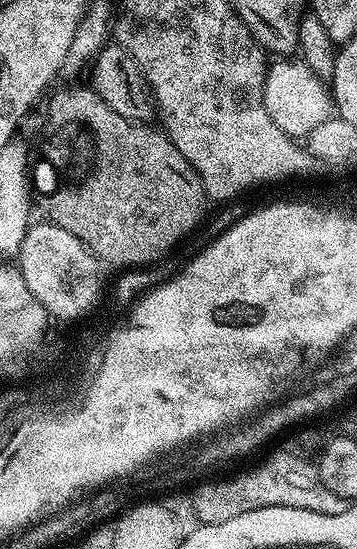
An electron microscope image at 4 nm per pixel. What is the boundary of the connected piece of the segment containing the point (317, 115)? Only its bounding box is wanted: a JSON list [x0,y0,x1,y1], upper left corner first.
[264,59,332,139]

